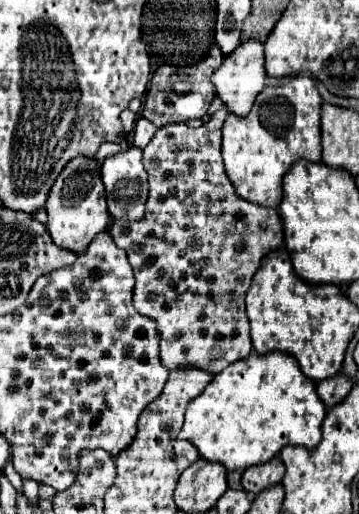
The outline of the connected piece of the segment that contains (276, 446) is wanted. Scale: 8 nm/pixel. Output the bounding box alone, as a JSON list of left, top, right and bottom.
[178,351,326,471]

